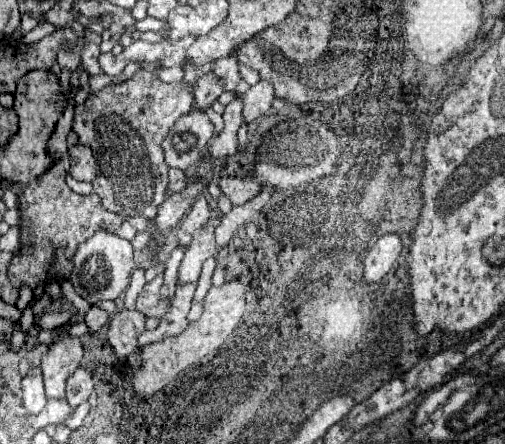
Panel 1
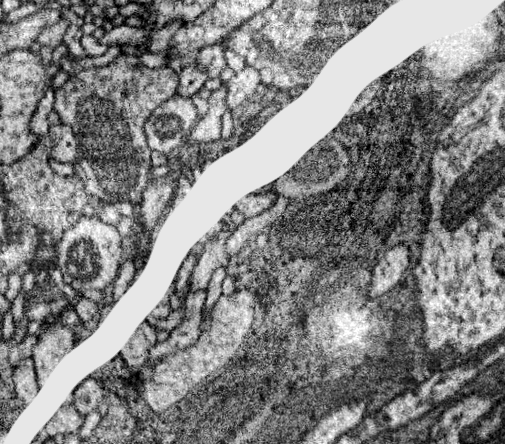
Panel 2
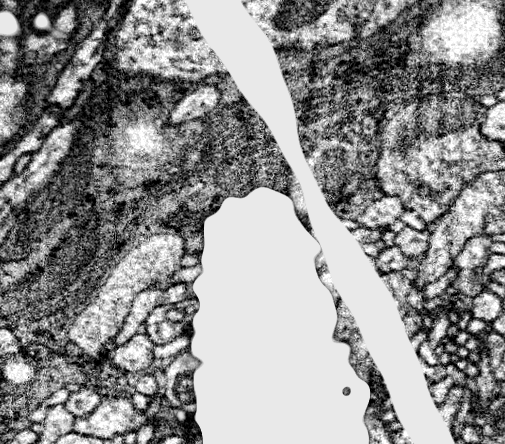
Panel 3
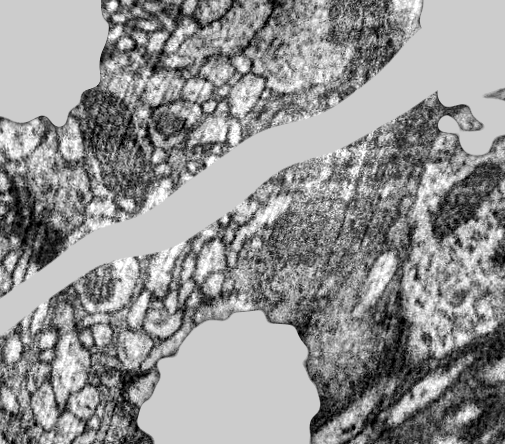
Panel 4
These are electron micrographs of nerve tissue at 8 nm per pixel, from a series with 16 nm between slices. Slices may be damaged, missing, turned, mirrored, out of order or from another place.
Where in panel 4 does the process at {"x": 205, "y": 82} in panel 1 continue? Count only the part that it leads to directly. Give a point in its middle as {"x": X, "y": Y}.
{"x": 197, "y": 91}

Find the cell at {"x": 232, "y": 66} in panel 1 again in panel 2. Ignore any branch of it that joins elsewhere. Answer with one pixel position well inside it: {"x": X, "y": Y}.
{"x": 210, "y": 60}

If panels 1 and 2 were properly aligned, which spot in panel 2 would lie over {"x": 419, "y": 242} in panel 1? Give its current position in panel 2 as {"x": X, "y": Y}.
{"x": 429, "y": 252}

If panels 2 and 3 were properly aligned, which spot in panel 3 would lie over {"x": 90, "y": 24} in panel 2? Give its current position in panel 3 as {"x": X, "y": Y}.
{"x": 449, "y": 356}

